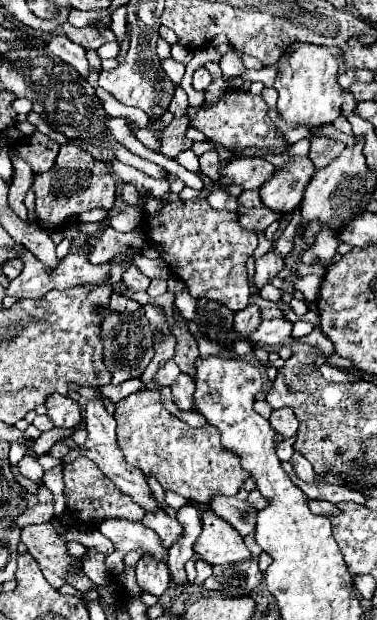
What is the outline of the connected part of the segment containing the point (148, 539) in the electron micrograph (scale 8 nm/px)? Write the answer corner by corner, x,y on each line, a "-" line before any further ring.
113,517
109,521
101,521
101,525
97,529
107,539
111,539
113,545
115,545
115,553
107,555
107,559
105,559
105,565
107,565
109,573
119,575
123,571
125,553
129,553
133,549
143,549
145,553
151,553
159,561
167,559
167,549
161,547
159,535
153,529
145,527
143,523

